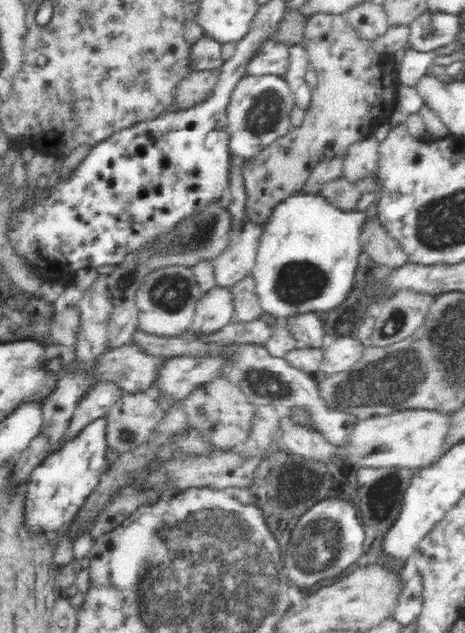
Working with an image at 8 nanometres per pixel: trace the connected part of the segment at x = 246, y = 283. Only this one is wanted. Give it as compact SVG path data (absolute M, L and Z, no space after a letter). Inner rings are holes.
M251 273L229 288L229 293L233 295L232 322L250 323L265 318L254 291Z

